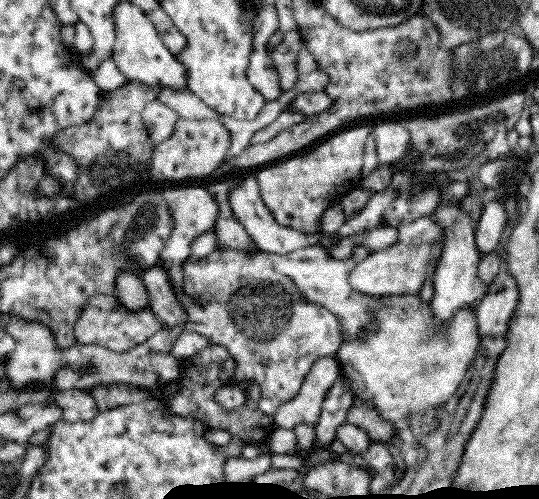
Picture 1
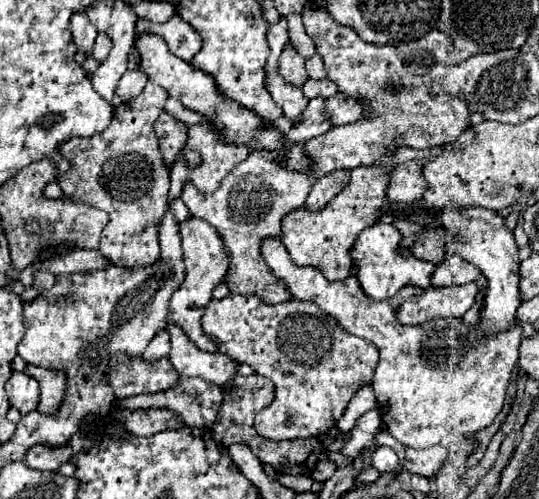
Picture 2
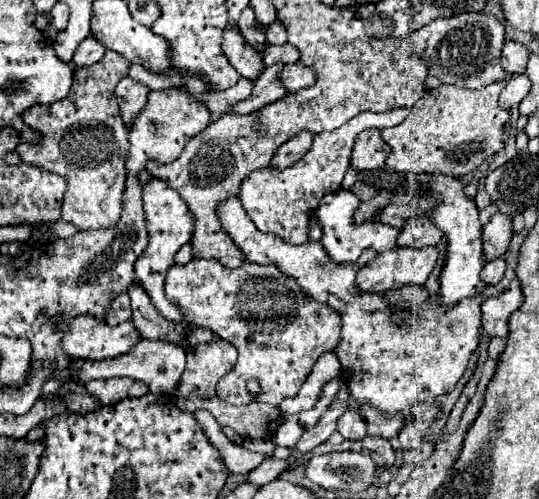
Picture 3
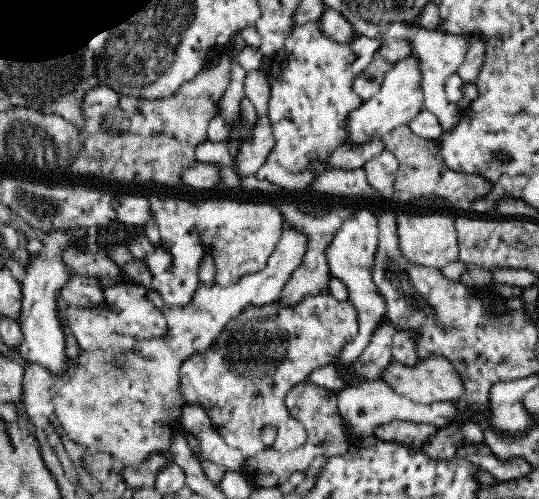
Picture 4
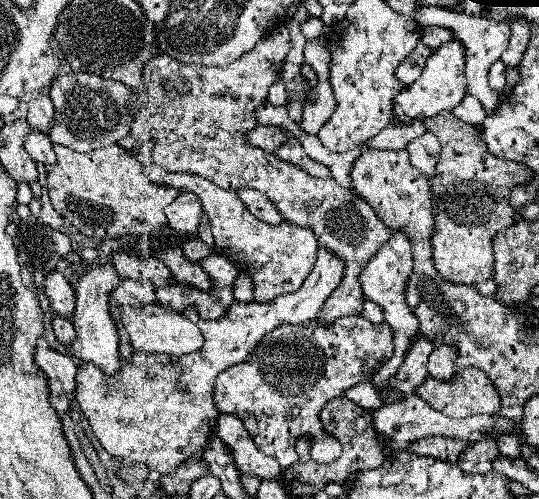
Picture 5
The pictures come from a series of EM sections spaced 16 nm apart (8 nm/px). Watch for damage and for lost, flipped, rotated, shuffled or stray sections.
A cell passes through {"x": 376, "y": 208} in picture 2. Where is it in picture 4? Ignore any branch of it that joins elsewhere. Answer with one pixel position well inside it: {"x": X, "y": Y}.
{"x": 239, "y": 236}

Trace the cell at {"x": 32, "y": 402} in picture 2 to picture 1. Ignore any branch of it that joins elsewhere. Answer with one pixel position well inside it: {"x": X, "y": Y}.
{"x": 2, "y": 345}

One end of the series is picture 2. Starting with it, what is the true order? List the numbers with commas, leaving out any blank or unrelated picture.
2, 3, 4, 5, 1

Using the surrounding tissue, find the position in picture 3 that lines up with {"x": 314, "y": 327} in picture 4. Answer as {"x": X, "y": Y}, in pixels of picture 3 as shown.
{"x": 208, "y": 288}

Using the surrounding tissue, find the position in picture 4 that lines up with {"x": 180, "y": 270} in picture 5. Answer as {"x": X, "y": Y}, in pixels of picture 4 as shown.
{"x": 127, "y": 268}

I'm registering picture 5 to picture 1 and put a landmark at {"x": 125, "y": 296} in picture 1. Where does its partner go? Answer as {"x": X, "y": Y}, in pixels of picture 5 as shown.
{"x": 451, "y": 365}

